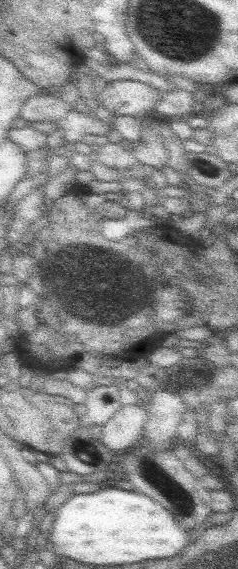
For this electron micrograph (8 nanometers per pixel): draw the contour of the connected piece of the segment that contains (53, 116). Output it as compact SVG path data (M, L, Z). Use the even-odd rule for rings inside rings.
M37 94L27 98L23 104L20 117L27 122L59 122L67 118L72 103L65 101L62 94Z

